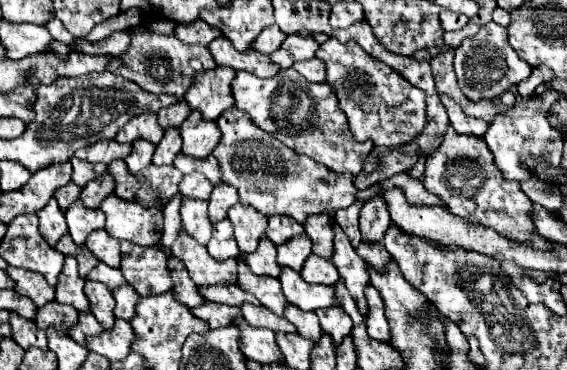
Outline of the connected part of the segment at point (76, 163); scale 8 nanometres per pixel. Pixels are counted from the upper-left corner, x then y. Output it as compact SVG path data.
M71 158L71 166L73 166L73 174L71 174L71 180L77 184L77 186L85 186L91 178L97 178L101 176L101 172L107 170L105 164L89 164L89 162L83 162L79 158Z

